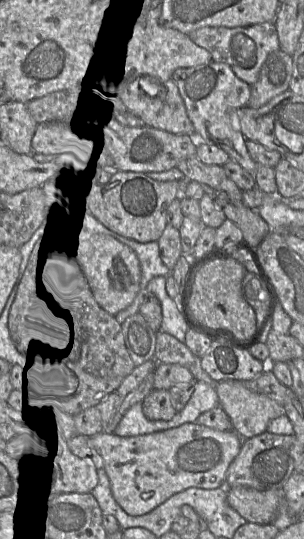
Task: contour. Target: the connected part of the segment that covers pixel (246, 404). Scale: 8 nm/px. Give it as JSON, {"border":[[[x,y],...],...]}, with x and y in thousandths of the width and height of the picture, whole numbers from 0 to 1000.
{"border":[[[724,707],[707,711],[707,725],[766,798],[799,814],[862,805],[891,779],[938,770],[928,751],[819,724],[793,707]]]}

